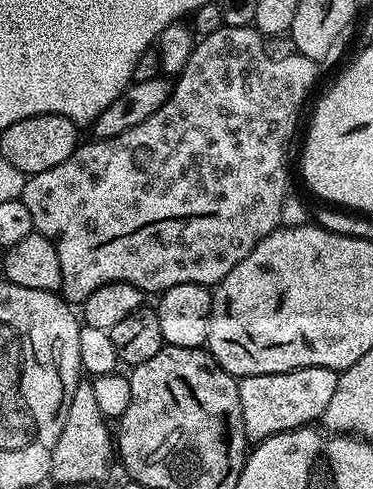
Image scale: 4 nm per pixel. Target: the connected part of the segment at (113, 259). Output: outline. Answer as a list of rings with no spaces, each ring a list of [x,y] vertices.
[[[223,25],[220,31],[212,31],[212,35],[201,38],[195,44],[194,54],[188,59],[188,63],[177,74],[173,82],[170,98],[156,111],[156,115],[148,115],[144,123],[136,123],[128,131],[124,131],[115,137],[90,139],[90,142],[79,144],[77,149],[64,159],[64,163],[56,163],[56,167],[48,167],[48,171],[29,174],[26,178],[26,186],[20,200],[28,212],[32,215],[32,223],[35,230],[54,242],[56,255],[60,255],[60,275],[62,276],[61,296],[70,303],[81,303],[92,295],[100,287],[108,283],[123,281],[129,285],[135,285],[138,289],[149,291],[158,289],[165,291],[180,283],[192,283],[193,285],[217,286],[219,281],[253,251],[261,241],[273,233],[282,225],[280,219],[280,207],[288,196],[286,189],[286,140],[294,133],[298,125],[298,112],[318,77],[319,62],[303,57],[301,53],[291,52],[291,57],[282,57],[277,61],[266,50],[267,42],[263,34],[257,29],[245,25],[244,27],[232,27]]]

